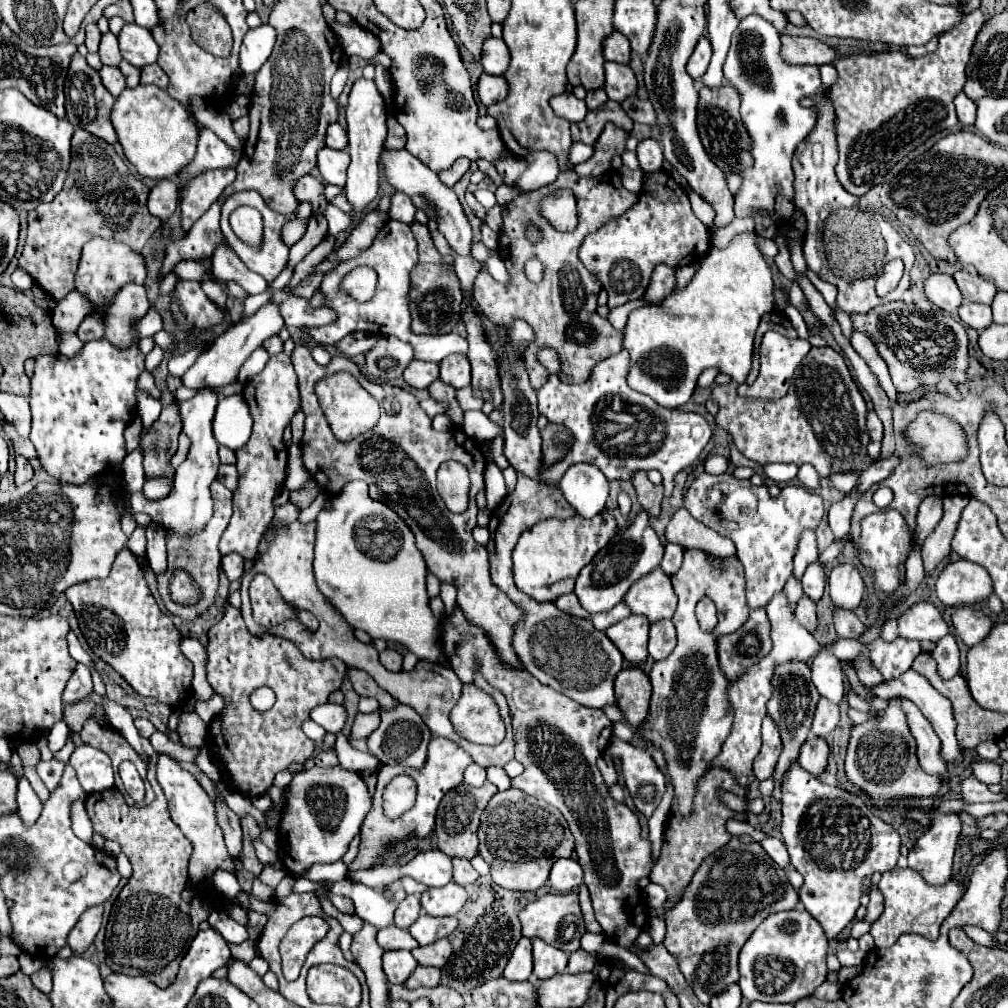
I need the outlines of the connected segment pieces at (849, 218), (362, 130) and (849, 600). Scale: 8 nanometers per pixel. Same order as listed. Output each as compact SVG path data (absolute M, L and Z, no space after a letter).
M823 99L817 105L817 123L813 131L793 153L795 207L807 217L803 255L811 271L839 287L837 305L845 313L867 313L875 305L887 301L875 293L875 281L883 273L885 263L891 259L903 259L905 271L909 271L915 261L915 253L879 213L859 211L859 197L847 193L837 181L837 157L835 109L829 99Z
M367 79L355 81L355 85L349 93L349 105L347 105L347 131L349 131L347 149L351 155L351 165L347 171L345 195L347 195L347 201L351 203L351 213L325 215L329 221L327 235L331 235L331 237L337 237L341 231L349 229L355 215L361 213L379 193L379 161L381 161L381 151L383 151L385 139L387 139L387 111L383 105L383 97L379 95L373 81L367 81Z
M837 565L829 575L829 593L837 609L855 611L863 599L865 583L855 565Z

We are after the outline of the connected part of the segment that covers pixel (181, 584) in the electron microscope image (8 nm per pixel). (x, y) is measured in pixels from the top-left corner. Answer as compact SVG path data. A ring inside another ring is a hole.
M177 569L173 573L171 585L169 585L169 595L171 595L171 601L177 605L195 605L201 601L199 585L183 569Z

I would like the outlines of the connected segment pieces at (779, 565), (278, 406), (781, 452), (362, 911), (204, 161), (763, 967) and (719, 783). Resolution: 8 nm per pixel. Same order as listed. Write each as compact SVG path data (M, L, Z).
M701 473L683 497L683 507L711 527L719 535L729 537L737 547L737 557L747 575L747 605L749 609L765 607L775 593L783 589L791 575L793 555L803 531L815 531L823 517L823 499L799 485L781 487L777 497L771 497L767 487L755 487L749 481L735 479L733 475L707 475Z
M279 353L269 357L265 369L255 375L243 389L243 397L251 407L253 417L253 433L247 445L243 445L237 455L237 471L239 471L239 487L235 491L235 507L233 519L225 529L219 551L239 553L245 559L253 559L257 555L257 545L267 529L267 523L273 519L273 497L285 483L287 469L287 447L283 443L285 427L291 423L293 415L301 409L299 399L299 381L287 353Z
M819 347L819 363L801 363L793 377L791 387L785 397L781 399L751 399L741 397L737 393L737 383L731 381L727 385L715 385L713 399L719 403L719 413L715 415L715 421L719 427L729 431L733 435L735 447L755 463L811 463L817 473L825 479L829 479L835 473L851 473L861 469L861 465L867 461L867 445L869 445L869 433L867 433L867 407L865 401L853 383L849 369L845 365L845 359L831 347Z
M343 879L343 881L335 883L331 887L331 891L335 895L345 895L345 897L353 899L355 913L363 921L369 921L375 929L385 929L393 923L393 913L395 913L397 905L407 896L405 890L399 888L393 899L387 899L377 889L365 887L361 883L353 883L349 879Z
M203 127L195 159L179 173L179 187L185 185L189 177L203 169L221 169L221 167L237 167L239 155L231 151L211 129Z
M803 907L769 915L739 953L743 997L765 1003L797 1003L809 997L827 977L827 947L823 927Z
M709 769L707 775L699 781L699 793L695 795L695 817L682 817L676 812L675 799L671 806L672 812L670 812L666 825L665 843L663 843L661 859L653 867L649 879L653 883L661 885L667 891L667 901L673 903L673 905L681 901L687 885L691 883L691 877L695 875L695 871L699 869L703 859L729 843L731 833L725 829L725 823L729 819L747 821L747 813L737 813L737 811L729 809L719 799L719 791L729 791L729 793L735 793L737 797L747 797L749 795L749 787L739 785L739 781L735 779L735 775L731 771L727 771L727 769Z

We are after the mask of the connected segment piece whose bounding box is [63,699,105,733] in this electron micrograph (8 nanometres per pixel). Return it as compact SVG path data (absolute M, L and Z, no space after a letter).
M83 699L83 701L77 701L77 703L71 703L71 705L65 705L63 707L63 721L67 724L67 727L73 731L73 733L79 733L83 723L95 715L99 721L105 721L105 713L101 707L97 707L93 701L89 699Z

